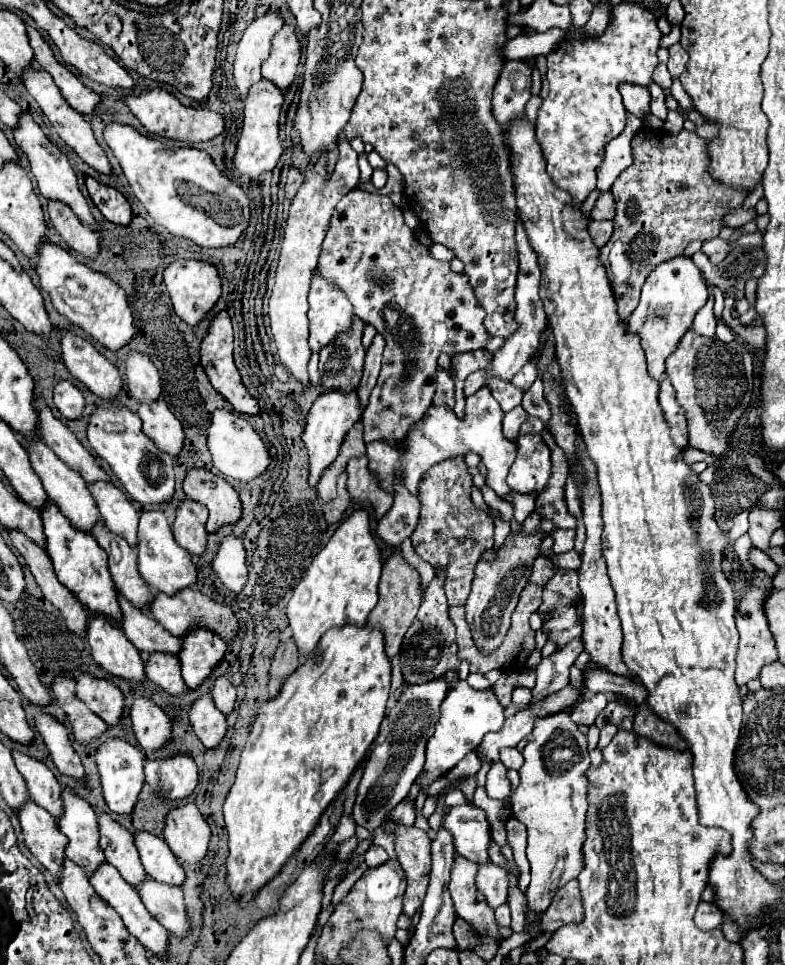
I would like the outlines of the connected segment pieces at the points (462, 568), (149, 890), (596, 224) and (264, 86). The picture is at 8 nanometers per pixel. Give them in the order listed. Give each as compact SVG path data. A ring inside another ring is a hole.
M450 457L432 467L418 485L418 497L422 501L420 521L412 533L416 553L430 565L442 565L446 569L446 597L448 605L464 605L474 579L474 567L480 555L494 547L494 519L478 509L470 499L472 475L466 471L464 457Z
M150 877L142 887L136 889L142 897L142 903L150 911L150 915L168 929L178 939L184 939L190 931L184 897L180 887L166 887L162 883L154 883Z
M592 221L590 223L590 235L598 247L608 243L608 239L612 237L612 229L614 229L612 221Z
M268 79L258 81L248 91L246 107L244 107L244 127L242 127L242 133L240 133L234 165L240 169L240 173L248 175L250 179L258 179L264 171L274 169L280 155L282 155L282 143L280 143L280 137L278 137L282 103L284 103L284 91L278 89Z

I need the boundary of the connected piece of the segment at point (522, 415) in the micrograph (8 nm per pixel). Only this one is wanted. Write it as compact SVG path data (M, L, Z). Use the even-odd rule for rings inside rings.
M516 407L514 411L508 411L504 415L504 421L502 421L502 429L504 429L504 435L510 439L510 437L516 437L518 435L518 429L520 425L528 419L528 413L522 409L522 407Z

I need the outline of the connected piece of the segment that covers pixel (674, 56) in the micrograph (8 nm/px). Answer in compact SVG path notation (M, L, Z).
M680 43L672 45L668 51L670 51L670 59L668 59L668 63L666 63L666 65L668 65L668 71L670 71L672 77L680 77L682 71L684 71L684 67L686 67L688 53L682 49Z

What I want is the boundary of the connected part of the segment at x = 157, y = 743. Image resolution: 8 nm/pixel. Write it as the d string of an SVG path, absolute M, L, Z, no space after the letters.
M136 699L130 711L134 723L134 735L142 749L160 751L172 739L170 717L156 707L150 699Z

